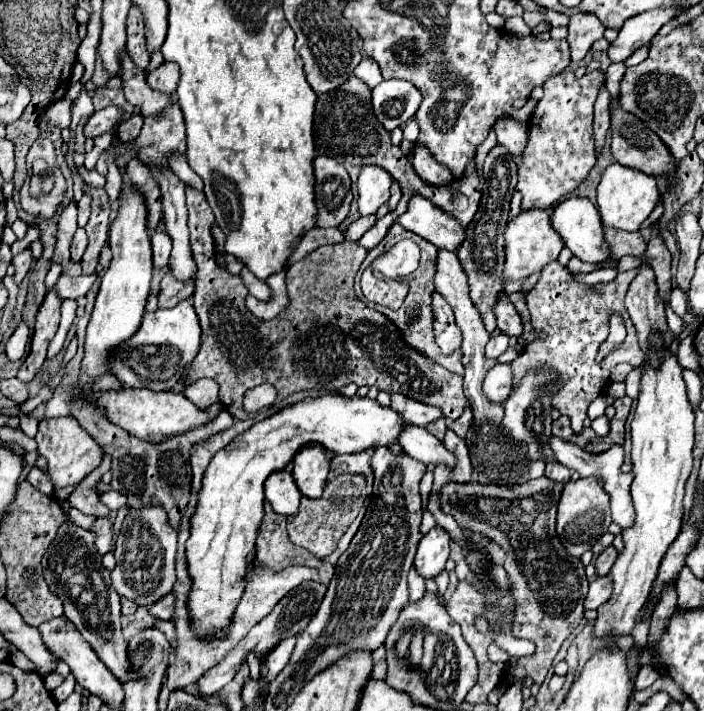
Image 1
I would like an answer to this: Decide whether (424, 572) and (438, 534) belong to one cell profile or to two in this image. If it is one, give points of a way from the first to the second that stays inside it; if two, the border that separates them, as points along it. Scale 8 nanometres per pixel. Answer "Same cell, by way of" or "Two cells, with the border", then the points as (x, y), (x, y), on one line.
Same cell, by way of (429, 553)

